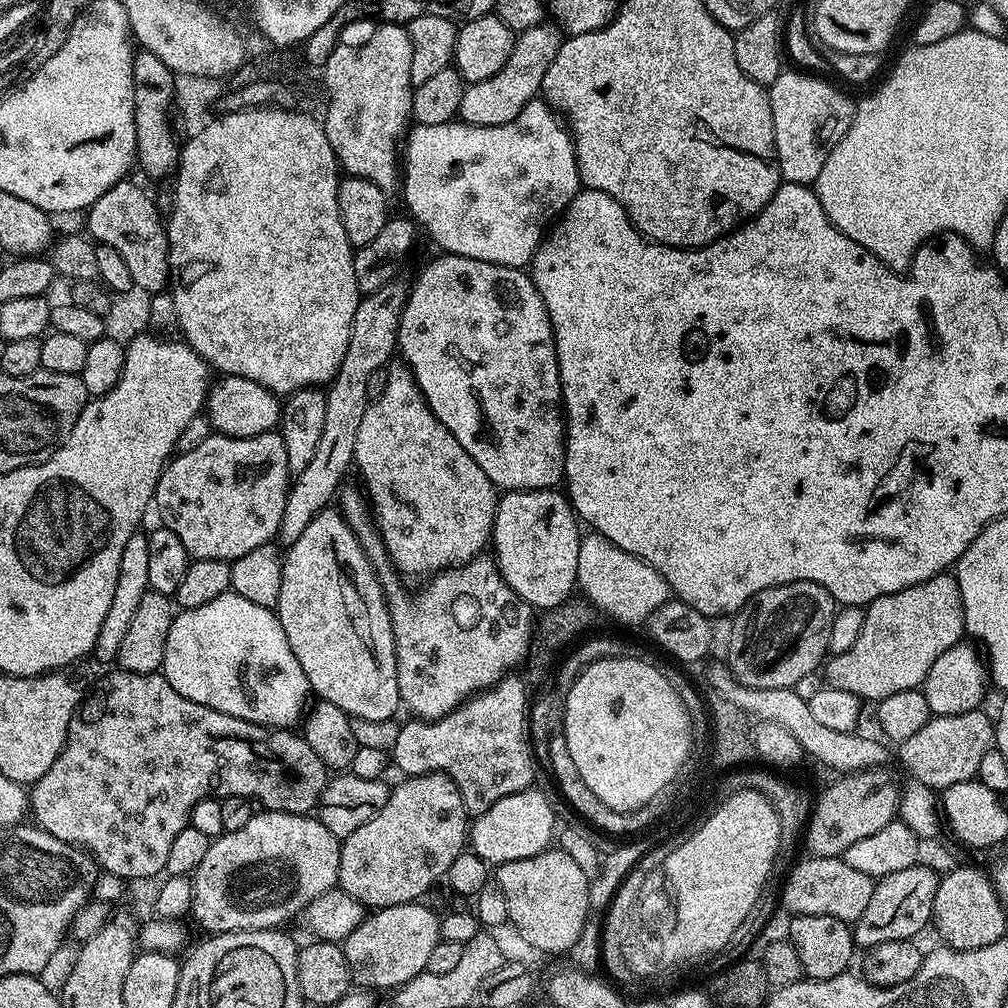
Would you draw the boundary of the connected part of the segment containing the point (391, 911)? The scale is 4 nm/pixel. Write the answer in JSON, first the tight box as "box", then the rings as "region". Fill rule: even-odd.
{"box":[342,902,440,990],"region":[[[424,902],[399,904],[369,911],[363,922],[342,941],[353,985],[364,990],[395,990],[427,969],[430,953],[439,944],[440,920]]]}

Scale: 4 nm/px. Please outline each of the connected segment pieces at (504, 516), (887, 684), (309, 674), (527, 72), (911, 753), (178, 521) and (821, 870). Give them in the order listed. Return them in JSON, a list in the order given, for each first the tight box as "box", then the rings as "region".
[{"box":[490,488,581,610],"region":[[[551,488],[505,491],[496,501],[490,552],[492,548],[496,569],[506,586],[536,610],[553,608],[569,599],[577,587],[580,528],[581,521],[563,491]]]},{"box":[827,575,965,702],"region":[[[955,575],[935,576],[867,605],[858,642],[846,654],[832,656],[827,661],[827,683],[859,696],[864,702],[890,698],[898,690],[920,688],[926,674],[930,674],[930,666],[965,636],[962,594]]]},{"box":[274,506,402,722],"region":[[[332,506],[322,509],[310,522],[310,526],[306,526],[306,531],[298,537],[298,542],[287,545],[286,551],[282,556],[284,562],[282,566],[282,590],[278,594],[278,602],[274,611],[276,617],[282,622],[282,630],[286,630],[286,642],[290,642],[290,650],[294,650],[294,658],[298,658],[298,666],[302,666],[302,674],[306,674],[309,689],[319,699],[338,706],[338,710],[342,710],[350,718],[357,716],[358,718],[370,718],[374,722],[382,722],[383,720],[393,719],[397,715],[395,712],[401,711],[402,708],[400,691],[398,690],[398,666],[396,662],[390,662],[390,658],[388,658],[388,676],[382,676],[380,672],[378,674],[366,674],[366,672],[376,672],[376,668],[378,668],[378,664],[376,664],[376,650],[368,650],[368,644],[366,644],[366,642],[372,642],[372,636],[370,636],[370,628],[368,628],[368,612],[362,612],[364,610],[364,600],[360,600],[360,592],[356,592],[356,584],[352,584],[352,576],[348,576],[348,568],[338,560],[336,546],[332,542],[334,534],[346,532],[344,527],[348,525],[347,519],[343,515],[339,516],[334,509],[335,507]]]},{"box":[458,22,561,126],"region":[[[548,22],[519,33],[510,58],[506,58],[506,66],[502,66],[496,76],[465,87],[458,113],[459,119],[466,124],[498,126],[518,118],[525,106],[541,95],[546,70],[550,70],[550,62],[554,62],[561,43],[561,33]]]},{"box":[899,710,994,790],"region":[[[984,710],[954,714],[953,716],[933,716],[917,730],[912,737],[899,745],[900,760],[908,767],[915,783],[925,788],[943,790],[958,782],[966,782],[975,777],[982,754],[994,744],[994,720]]]},{"box":[154,431,289,562],"region":[[[279,431],[263,432],[245,440],[211,434],[194,450],[173,455],[165,464],[164,472],[158,478],[154,508],[160,511],[159,523],[178,534],[178,542],[186,546],[192,560],[231,562],[242,558],[242,554],[250,554],[257,546],[277,539],[289,487],[286,442],[282,442]]]},{"box":[783,855,876,922],"region":[[[809,855],[807,859],[793,866],[792,873],[789,874],[788,881],[784,884],[783,910],[785,908],[792,916],[829,916],[849,922],[860,920],[866,906],[870,906],[870,898],[876,890],[876,880],[862,874],[862,870],[854,870],[854,866],[850,866],[839,856]]]}]

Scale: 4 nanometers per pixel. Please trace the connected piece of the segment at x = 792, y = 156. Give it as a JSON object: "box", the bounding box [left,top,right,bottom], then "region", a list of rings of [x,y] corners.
{"box":[767,70,856,185],"region":[[[785,70],[767,89],[770,98],[770,110],[774,114],[774,142],[776,143],[776,163],[780,166],[781,177],[789,184],[815,185],[818,174],[822,174],[822,166],[826,166],[826,158],[830,158],[830,150],[838,146],[838,142],[850,130],[850,122],[856,113],[856,104],[844,92],[839,92],[824,78],[809,74],[803,70]]]}

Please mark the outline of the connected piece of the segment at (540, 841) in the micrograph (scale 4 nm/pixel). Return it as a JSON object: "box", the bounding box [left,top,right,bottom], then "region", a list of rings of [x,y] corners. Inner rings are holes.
{"box":[468,788,555,866],"region":[[[531,788],[499,799],[489,810],[475,817],[469,827],[468,844],[471,851],[489,865],[499,866],[508,861],[537,856],[551,845],[549,842],[551,838],[553,841],[555,832],[551,804],[538,788]]]}

